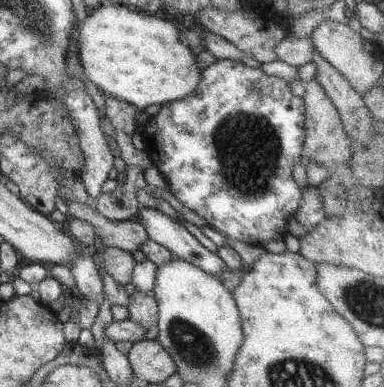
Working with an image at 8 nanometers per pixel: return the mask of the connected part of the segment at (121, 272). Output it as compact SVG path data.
M108 247L95 250L97 261L102 261L103 266L100 271L107 271L120 285L130 282L133 267L137 261L130 251Z

